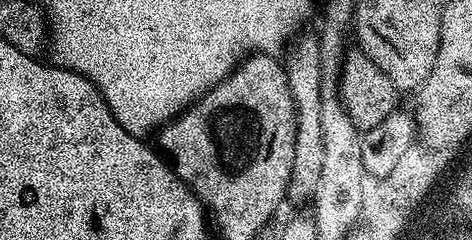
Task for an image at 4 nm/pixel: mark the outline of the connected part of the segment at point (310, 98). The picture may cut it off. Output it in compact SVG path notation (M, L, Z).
M315 39L312 40L300 40L292 49L288 52L288 64L286 60L286 71L288 73L288 85L290 86L290 94L294 98L294 106L296 107L296 142L294 144L294 166L292 167L292 180L288 184L287 199L293 200L294 203L300 204L303 200L311 201L316 194L316 187L318 186L318 178L322 178L322 162L324 161L326 145L322 142L322 94L320 93L320 74L322 71L322 51L319 43Z

